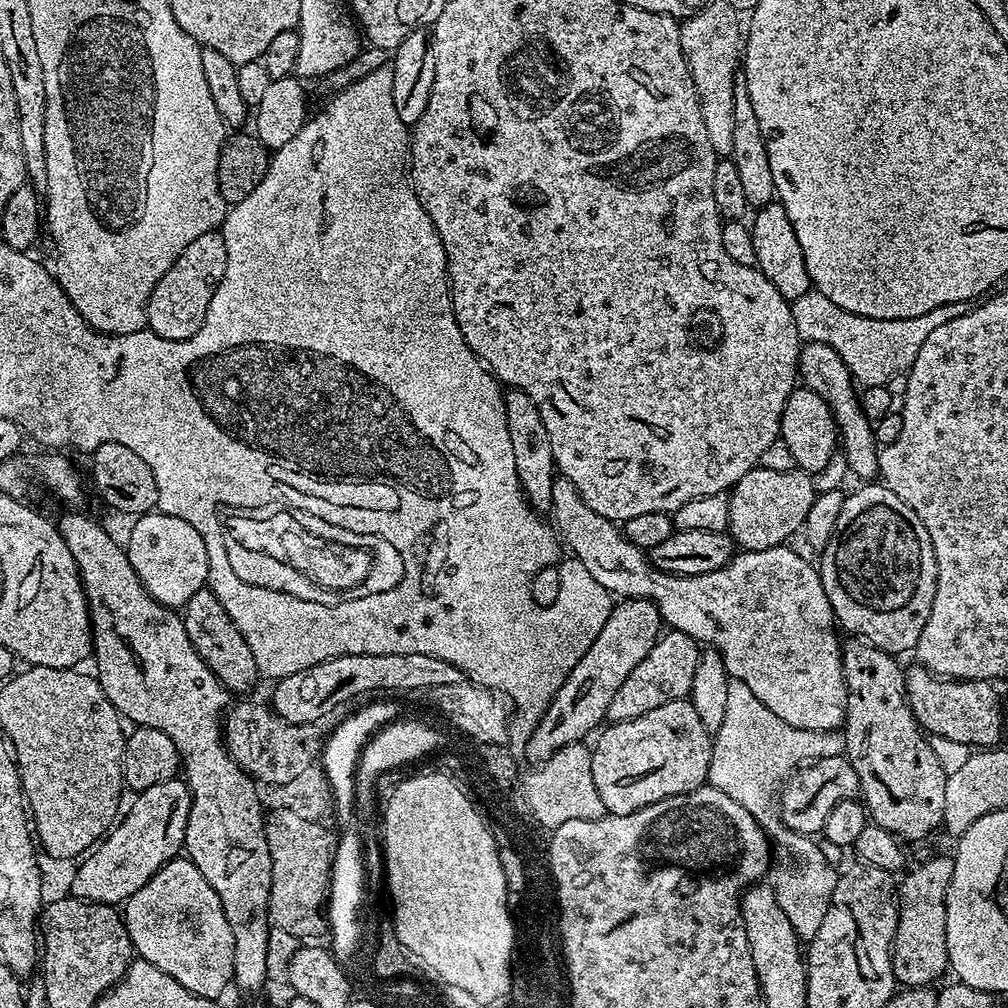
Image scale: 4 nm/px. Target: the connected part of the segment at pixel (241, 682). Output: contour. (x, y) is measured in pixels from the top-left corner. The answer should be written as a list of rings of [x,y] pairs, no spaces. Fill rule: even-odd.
[[[205,586],[196,591],[194,598],[190,598],[190,602],[184,604],[182,619],[194,650],[204,659],[206,666],[219,678],[220,683],[228,689],[229,693],[251,693],[248,691],[251,690],[252,683],[258,680],[254,654],[250,654],[250,646],[246,638],[242,638],[238,626],[234,626],[230,614],[226,614],[222,602],[218,602],[211,588]]]

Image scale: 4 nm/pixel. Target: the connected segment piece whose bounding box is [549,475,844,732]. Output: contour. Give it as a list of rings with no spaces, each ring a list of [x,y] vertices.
[[[557,475],[553,482],[553,490],[550,491],[549,509],[550,515],[552,514],[552,517],[550,517],[551,523],[554,525],[563,547],[579,562],[582,562],[582,565],[586,566],[587,573],[594,578],[594,582],[598,582],[598,585],[604,587],[613,597],[642,599],[653,603],[660,612],[661,621],[671,631],[686,634],[697,640],[701,645],[707,646],[711,651],[719,654],[727,675],[738,682],[746,682],[746,686],[750,688],[750,694],[754,694],[754,698],[758,698],[758,702],[762,702],[762,706],[766,706],[766,710],[778,714],[778,718],[782,718],[782,722],[811,732],[835,732],[841,727],[844,719],[844,671],[840,665],[842,644],[841,641],[836,641],[837,629],[834,627],[832,607],[826,598],[826,590],[822,586],[815,563],[807,564],[794,549],[788,548],[789,546],[781,546],[779,548],[767,548],[766,550],[754,550],[753,552],[737,551],[726,566],[722,566],[710,574],[671,576],[669,572],[653,570],[650,567],[650,560],[646,552],[628,540],[625,533],[613,521],[602,518],[602,514],[594,514],[594,510],[590,510],[590,506],[586,506],[586,502],[582,502],[578,490],[574,490],[574,484],[562,475]]]

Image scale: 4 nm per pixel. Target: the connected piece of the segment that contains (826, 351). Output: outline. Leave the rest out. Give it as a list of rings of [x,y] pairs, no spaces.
[[[805,343],[800,350],[798,376],[803,387],[814,390],[828,403],[849,473],[853,477],[861,476],[861,481],[871,481],[878,472],[878,445],[872,433],[873,421],[868,420],[862,410],[857,385],[846,364],[834,354],[834,350],[830,350],[830,346]]]

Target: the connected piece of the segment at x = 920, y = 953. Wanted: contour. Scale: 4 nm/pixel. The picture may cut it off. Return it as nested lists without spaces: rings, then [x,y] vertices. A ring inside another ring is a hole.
[[[932,856],[924,860],[904,881],[898,884],[898,922],[896,937],[892,939],[892,973],[897,985],[904,988],[927,988],[935,985],[935,980],[949,971],[948,947],[946,946],[946,894],[952,877],[953,857]]]

